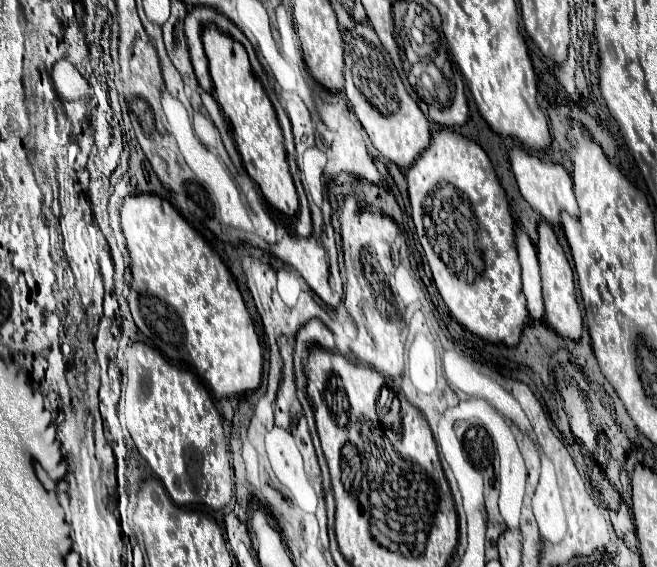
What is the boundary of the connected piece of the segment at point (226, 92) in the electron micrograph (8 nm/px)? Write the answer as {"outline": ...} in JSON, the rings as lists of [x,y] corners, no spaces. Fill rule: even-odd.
{"outline":[[[209,25],[203,31],[203,45],[209,59],[209,71],[215,87],[217,101],[231,125],[231,133],[235,139],[235,145],[243,157],[243,165],[251,179],[261,187],[263,197],[269,205],[279,209],[285,215],[295,215],[299,207],[299,199],[295,193],[293,177],[289,173],[287,155],[283,147],[283,133],[277,121],[277,115],[273,111],[273,105],[263,89],[263,85],[255,79],[253,73],[247,77],[233,65],[233,39],[225,33],[221,33],[215,25]]]}

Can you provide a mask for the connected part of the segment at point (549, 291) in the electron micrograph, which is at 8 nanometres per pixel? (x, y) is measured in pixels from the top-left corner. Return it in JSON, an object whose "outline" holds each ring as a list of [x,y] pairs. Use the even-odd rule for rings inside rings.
{"outline":[[[541,221],[537,227],[539,241],[537,241],[537,255],[541,263],[541,277],[543,277],[543,301],[545,301],[545,323],[555,329],[561,337],[569,339],[579,339],[581,329],[583,329],[583,319],[581,319],[581,309],[575,297],[575,281],[573,281],[573,271],[567,261],[567,255],[563,247],[559,245],[551,225],[547,221]]]}

